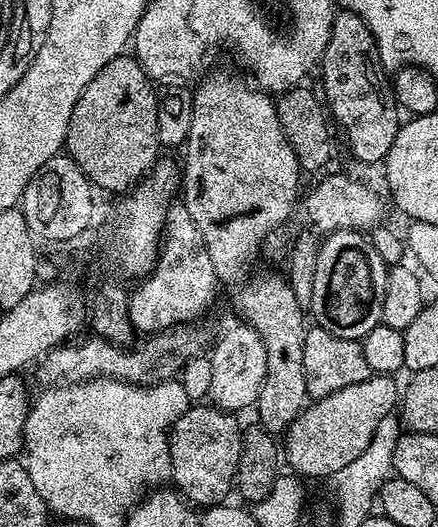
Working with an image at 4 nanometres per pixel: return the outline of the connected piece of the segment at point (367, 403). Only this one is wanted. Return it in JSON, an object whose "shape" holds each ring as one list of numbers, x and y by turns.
{"shape":[[371,374,356,385,344,385,328,397,311,402,284,433,282,451,293,472,308,477,334,476,360,457,380,421,391,414,400,401,400,383,388,375]]}

